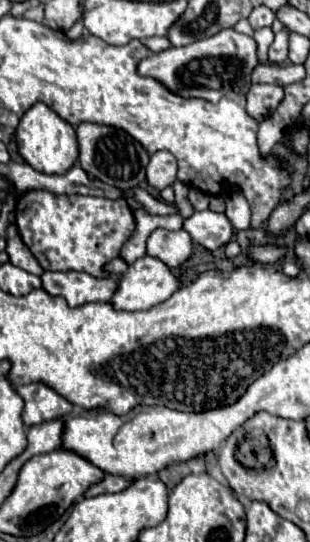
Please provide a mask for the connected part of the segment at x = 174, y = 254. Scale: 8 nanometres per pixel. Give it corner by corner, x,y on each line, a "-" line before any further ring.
157,228
147,240
147,254
159,258
169,268
179,268
185,260
191,258
191,252
193,252
193,242
185,230
169,232

